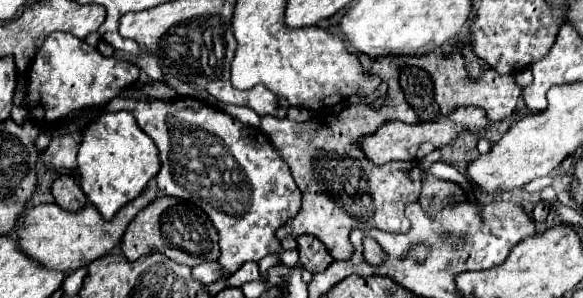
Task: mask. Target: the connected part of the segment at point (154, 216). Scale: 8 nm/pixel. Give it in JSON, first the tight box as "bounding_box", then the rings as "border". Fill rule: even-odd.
{"bounding_box":[121,195,219,267],"border":[[[161,195],[143,211],[139,211],[137,217],[129,223],[121,241],[121,251],[129,261],[135,261],[145,253],[159,251],[181,265],[195,267],[219,259],[219,233],[205,211],[197,205],[177,197]]]}

